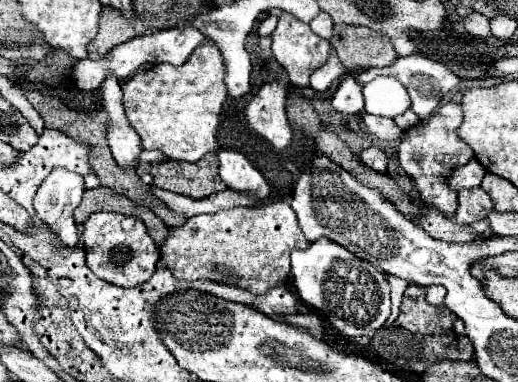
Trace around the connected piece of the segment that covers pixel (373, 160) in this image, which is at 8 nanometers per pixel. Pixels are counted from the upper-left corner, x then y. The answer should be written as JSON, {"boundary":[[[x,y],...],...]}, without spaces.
{"boundary":[[[369,147],[369,149],[361,151],[359,159],[361,159],[361,163],[369,165],[375,171],[387,171],[387,155],[377,147]]]}

